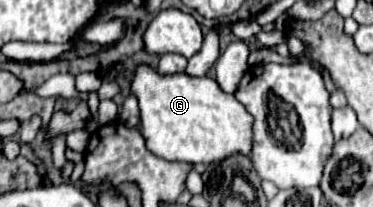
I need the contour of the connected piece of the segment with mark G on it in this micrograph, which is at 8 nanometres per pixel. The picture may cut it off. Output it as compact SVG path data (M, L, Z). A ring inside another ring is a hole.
M139 66L133 76L133 94L139 100L141 124L147 148L169 162L211 164L235 154L251 156L253 116L233 94L221 90L217 80L189 74L161 76L149 66Z

